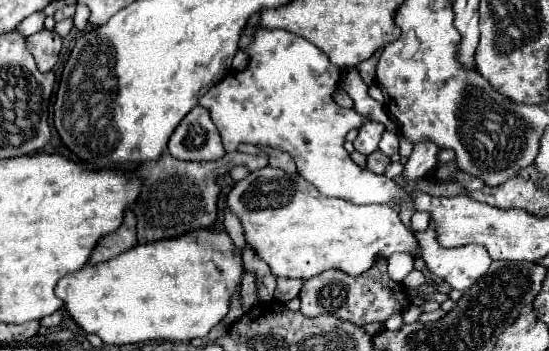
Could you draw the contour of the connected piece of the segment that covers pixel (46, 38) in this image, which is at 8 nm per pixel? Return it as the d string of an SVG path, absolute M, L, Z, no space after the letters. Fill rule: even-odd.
M43 29L43 31L27 37L27 49L35 57L35 63L41 71L51 71L59 57L61 37L55 31Z

